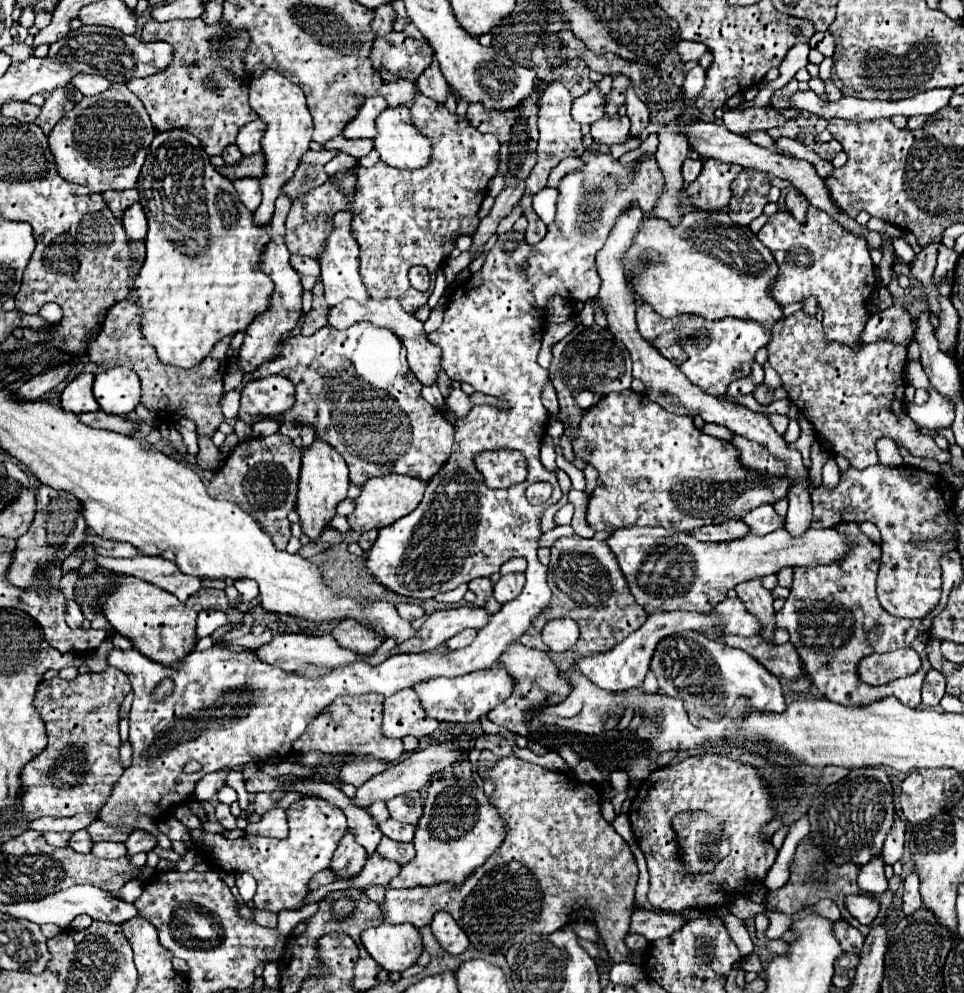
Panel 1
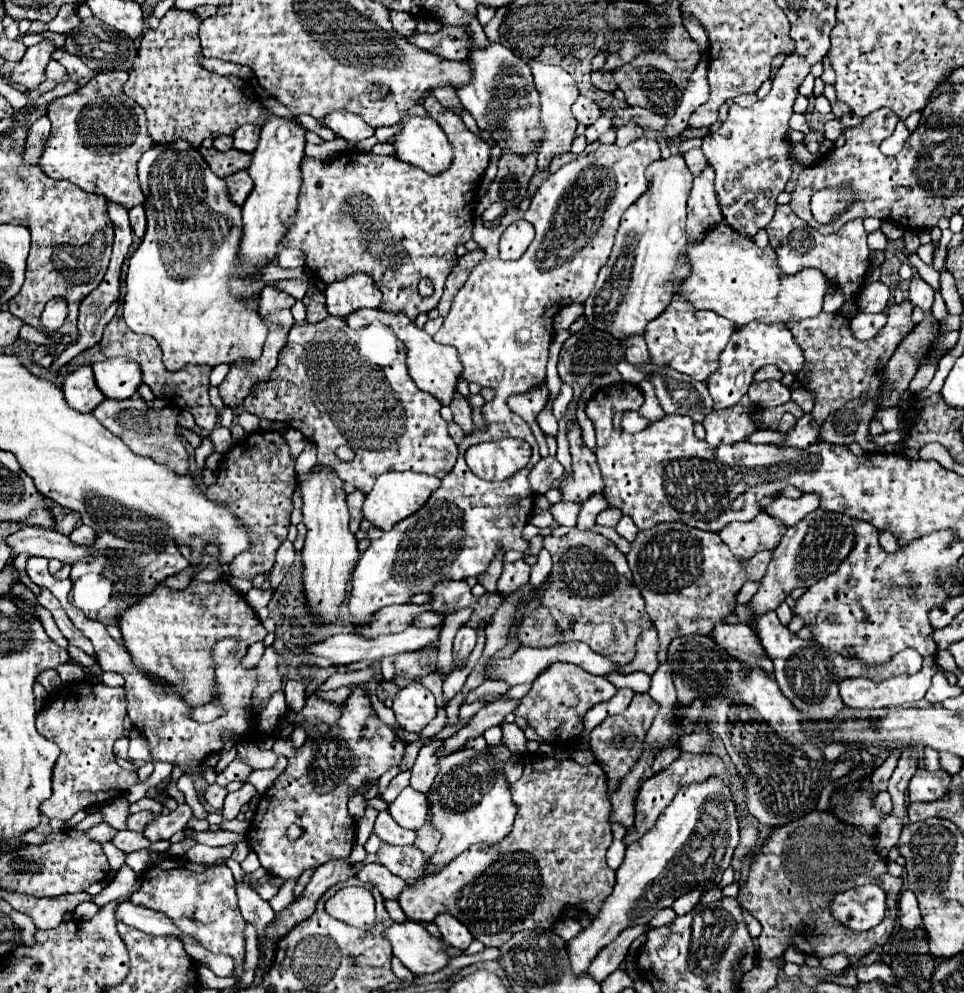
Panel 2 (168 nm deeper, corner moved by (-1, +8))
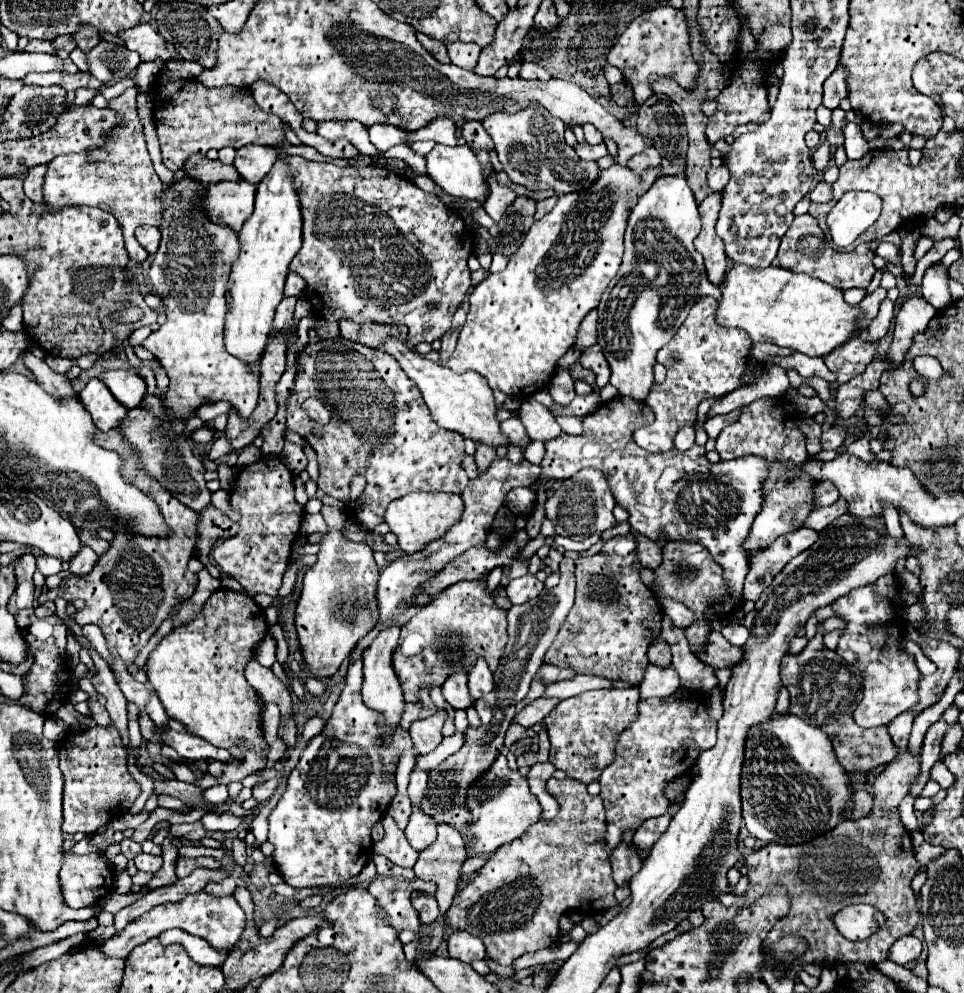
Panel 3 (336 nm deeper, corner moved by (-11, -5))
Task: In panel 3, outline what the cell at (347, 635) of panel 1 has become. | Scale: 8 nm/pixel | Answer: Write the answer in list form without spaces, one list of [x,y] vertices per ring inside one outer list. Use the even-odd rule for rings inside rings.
[[[487,580],[459,582],[451,588],[447,588],[429,606],[419,610],[401,630],[399,646],[393,654],[393,668],[399,676],[401,686],[403,686],[405,700],[407,702],[419,702],[419,690],[423,690],[423,688],[429,690],[433,686],[443,686],[443,682],[453,672],[457,672],[455,668],[463,668],[463,672],[469,674],[469,670],[471,670],[471,666],[475,664],[477,658],[485,658],[491,672],[495,672],[497,666],[499,666],[499,660],[503,656],[505,644],[507,644],[507,612],[495,606],[493,596],[487,590]]]

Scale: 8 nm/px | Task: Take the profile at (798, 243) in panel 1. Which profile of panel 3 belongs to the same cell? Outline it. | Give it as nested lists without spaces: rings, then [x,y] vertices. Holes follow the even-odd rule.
[[[797,216],[793,220],[793,224],[789,226],[787,234],[781,240],[779,246],[779,266],[791,272],[805,272],[811,274],[831,286],[837,286],[841,290],[849,290],[849,288],[867,288],[873,274],[877,272],[873,266],[873,252],[867,248],[867,244],[859,244],[853,252],[837,252],[829,246],[829,242],[825,240],[823,230],[819,228],[817,220],[813,216]]]

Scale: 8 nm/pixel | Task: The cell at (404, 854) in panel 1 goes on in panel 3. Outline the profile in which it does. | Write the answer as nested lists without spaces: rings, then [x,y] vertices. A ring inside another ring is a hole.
[[[415,896],[413,898],[413,906],[419,912],[421,924],[431,924],[431,922],[435,922],[439,918],[437,900],[433,896]]]

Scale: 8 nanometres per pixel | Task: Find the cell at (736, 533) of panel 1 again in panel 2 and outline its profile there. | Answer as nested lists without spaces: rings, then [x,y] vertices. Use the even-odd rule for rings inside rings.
[[[763,511],[753,521],[733,521],[719,531],[719,537],[731,547],[733,555],[747,559],[765,547],[777,547],[781,541],[781,523]]]

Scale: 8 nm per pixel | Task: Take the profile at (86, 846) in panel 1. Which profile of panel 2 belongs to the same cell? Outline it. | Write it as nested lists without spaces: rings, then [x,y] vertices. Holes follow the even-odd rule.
[[[99,823],[99,825],[93,825],[85,835],[91,839],[91,841],[97,841],[97,843],[107,843],[109,839],[113,839],[117,831],[109,825],[109,823]]]

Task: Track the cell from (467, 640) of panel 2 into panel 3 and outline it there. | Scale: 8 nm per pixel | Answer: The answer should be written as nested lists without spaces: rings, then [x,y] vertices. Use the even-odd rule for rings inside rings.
[[[477,660],[473,670],[469,672],[469,692],[475,700],[483,698],[493,690],[493,674],[487,668],[485,660]]]

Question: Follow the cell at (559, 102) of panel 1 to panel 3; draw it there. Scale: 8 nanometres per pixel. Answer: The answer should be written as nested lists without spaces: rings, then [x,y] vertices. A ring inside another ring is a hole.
[[[523,62],[521,70],[519,70],[519,78],[523,78],[523,80],[549,80],[551,74],[545,68],[541,68],[539,64]]]

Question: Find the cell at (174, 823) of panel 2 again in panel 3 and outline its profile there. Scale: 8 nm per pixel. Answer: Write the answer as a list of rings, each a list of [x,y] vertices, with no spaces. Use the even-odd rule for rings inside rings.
[[[209,812],[201,818],[203,826],[207,830],[221,830],[221,832],[231,832],[237,830],[243,822],[243,816],[235,816],[231,812]]]

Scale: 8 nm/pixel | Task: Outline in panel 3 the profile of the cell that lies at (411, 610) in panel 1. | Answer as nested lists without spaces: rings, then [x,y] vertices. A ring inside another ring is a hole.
[[[455,672],[453,676],[449,676],[445,680],[445,684],[441,686],[445,700],[455,708],[455,710],[467,710],[475,698],[469,694],[467,690],[467,674],[463,672]]]

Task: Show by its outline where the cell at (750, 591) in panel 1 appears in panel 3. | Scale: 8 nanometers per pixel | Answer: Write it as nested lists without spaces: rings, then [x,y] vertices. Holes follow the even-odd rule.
[[[823,606],[815,613],[818,628],[813,640],[801,654],[787,654],[781,662],[781,680],[791,694],[789,712],[829,734],[835,754],[847,772],[871,772],[881,764],[889,764],[897,756],[897,748],[891,742],[887,728],[861,728],[855,724],[853,710],[863,698],[863,678],[859,676],[859,670],[855,666],[847,664],[843,658],[839,658],[837,652],[827,650],[823,644],[821,624],[827,618],[835,616],[833,606]]]

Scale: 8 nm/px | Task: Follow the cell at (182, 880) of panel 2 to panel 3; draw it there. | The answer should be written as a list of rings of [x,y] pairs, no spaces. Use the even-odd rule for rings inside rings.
[[[205,892],[189,894],[179,904],[161,904],[159,908],[153,908],[151,912],[135,918],[131,924],[127,924],[123,928],[123,932],[119,932],[119,934],[111,936],[109,940],[105,940],[99,946],[99,950],[105,956],[117,956],[117,958],[123,958],[125,960],[129,956],[129,952],[137,944],[143,944],[143,942],[147,942],[151,938],[157,938],[161,932],[165,932],[169,928],[181,928],[181,930],[185,930],[189,934],[203,936],[217,950],[231,950],[239,942],[239,938],[243,934],[243,928],[245,928],[245,912],[241,910],[241,906],[237,904],[237,900],[233,896],[217,898],[217,896],[209,896]]]

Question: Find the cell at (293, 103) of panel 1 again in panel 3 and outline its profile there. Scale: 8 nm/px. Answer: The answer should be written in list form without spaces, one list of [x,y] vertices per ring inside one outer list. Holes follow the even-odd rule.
[[[283,158],[271,168],[257,186],[255,212],[239,232],[239,258],[231,264],[229,274],[229,310],[225,318],[225,348],[235,358],[251,368],[261,360],[269,340],[273,314],[283,300],[283,284],[289,272],[289,262],[301,248],[301,208],[295,186]]]

